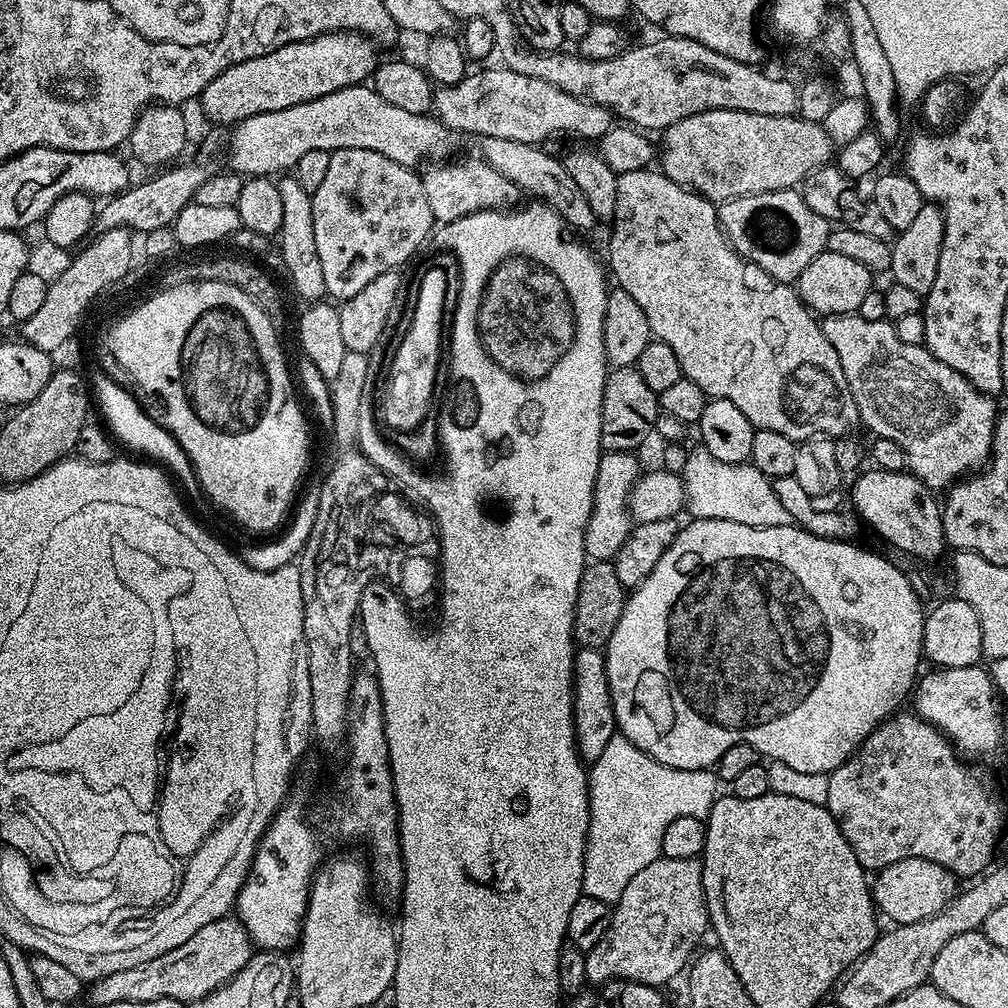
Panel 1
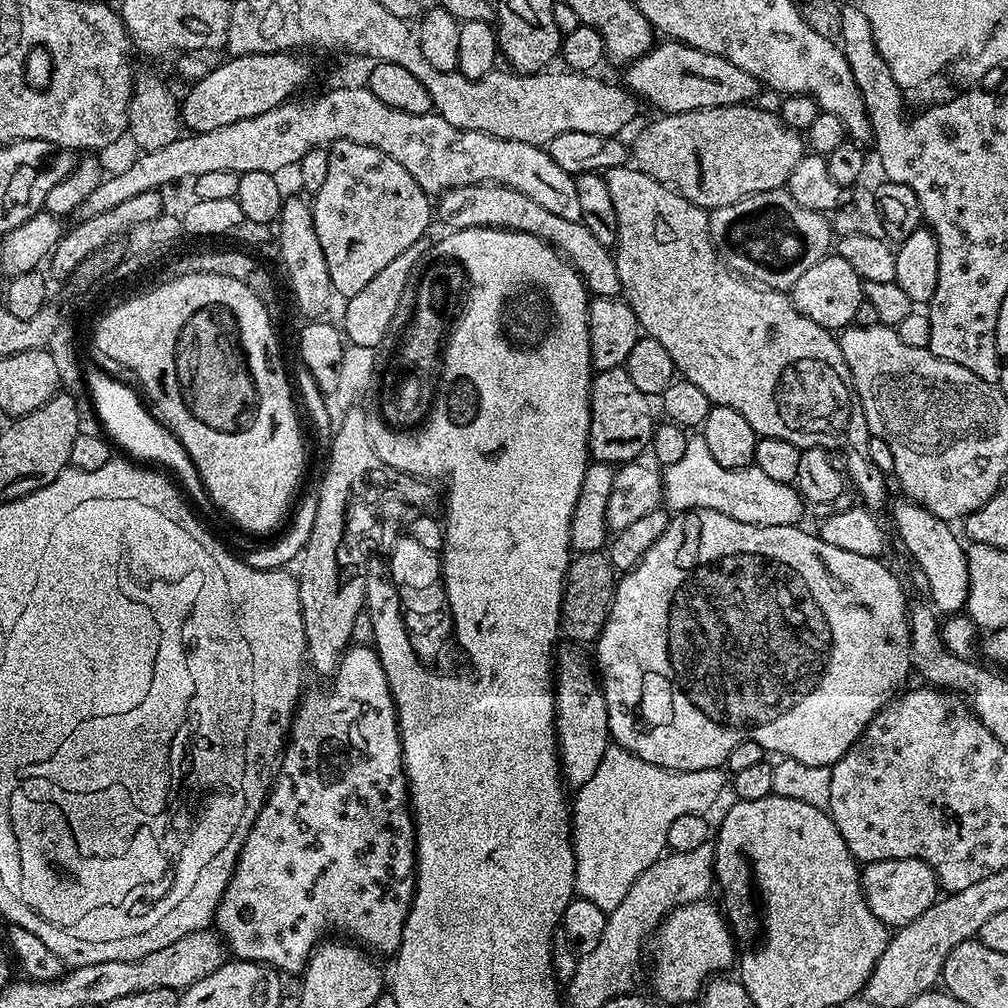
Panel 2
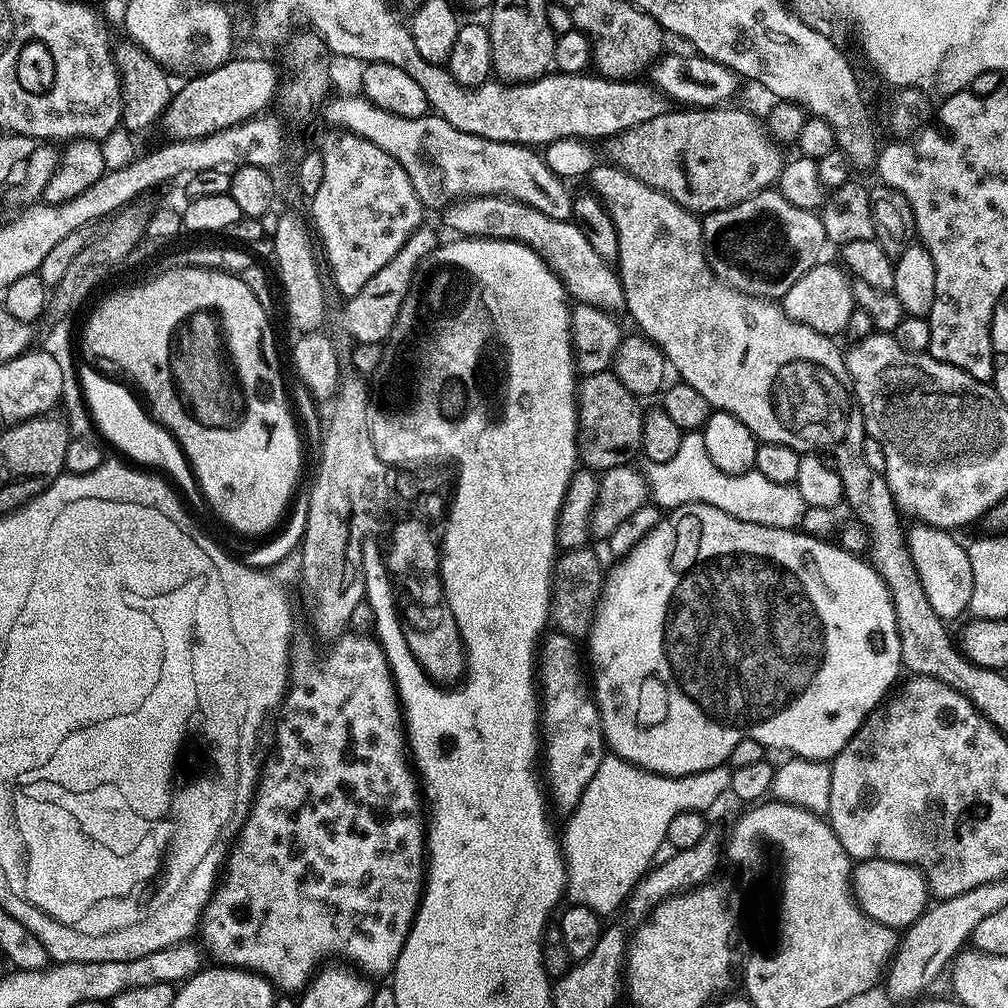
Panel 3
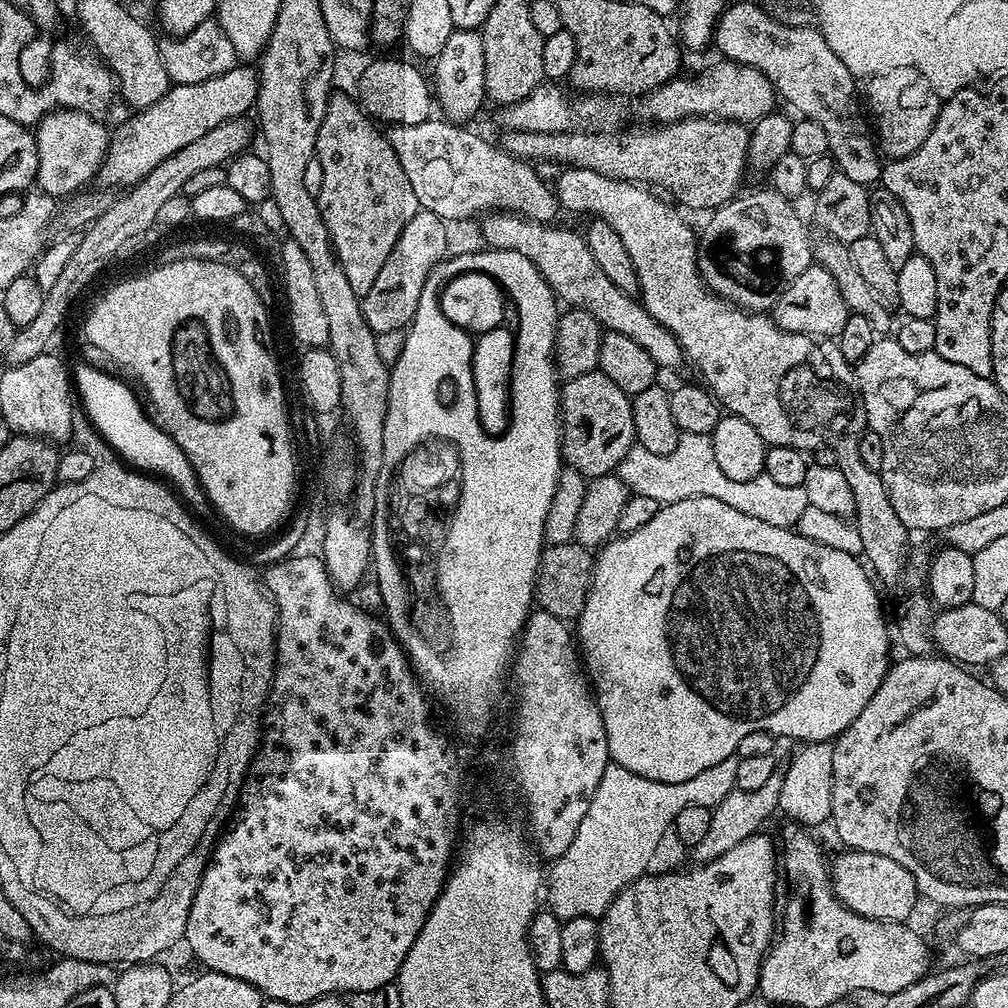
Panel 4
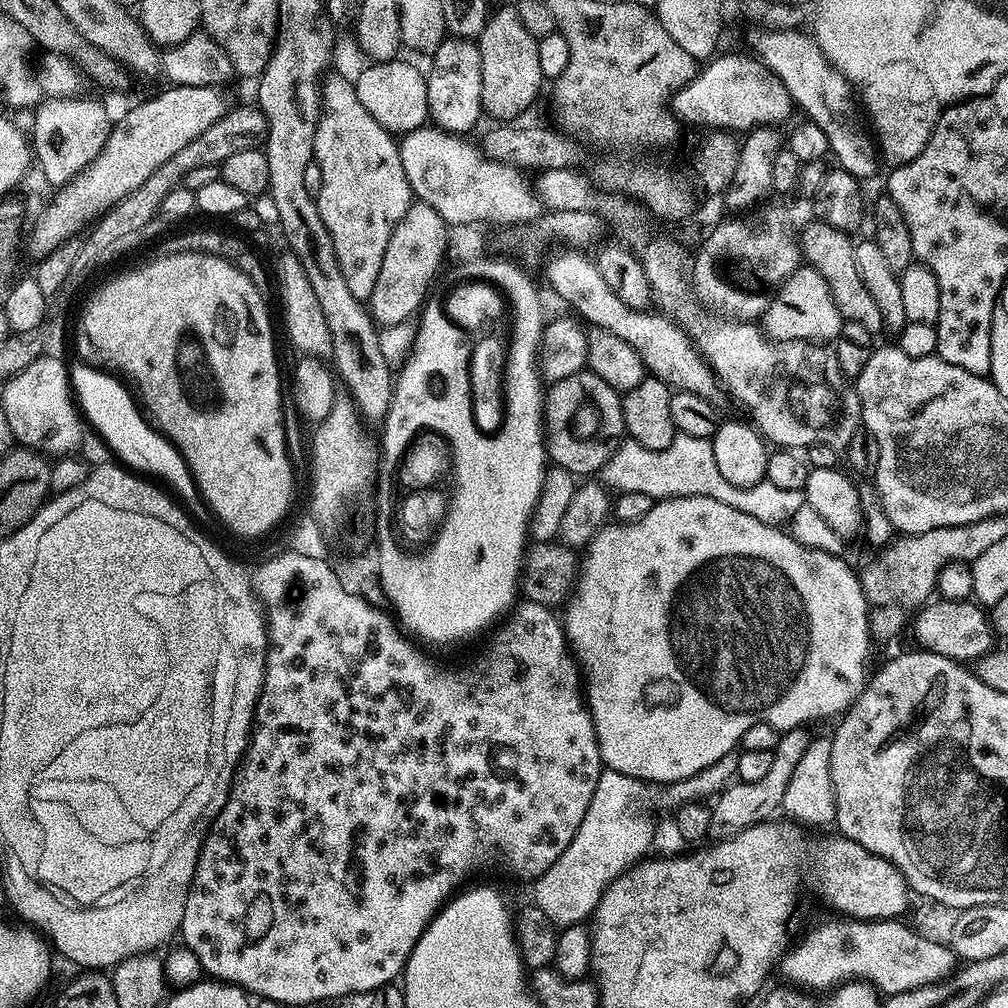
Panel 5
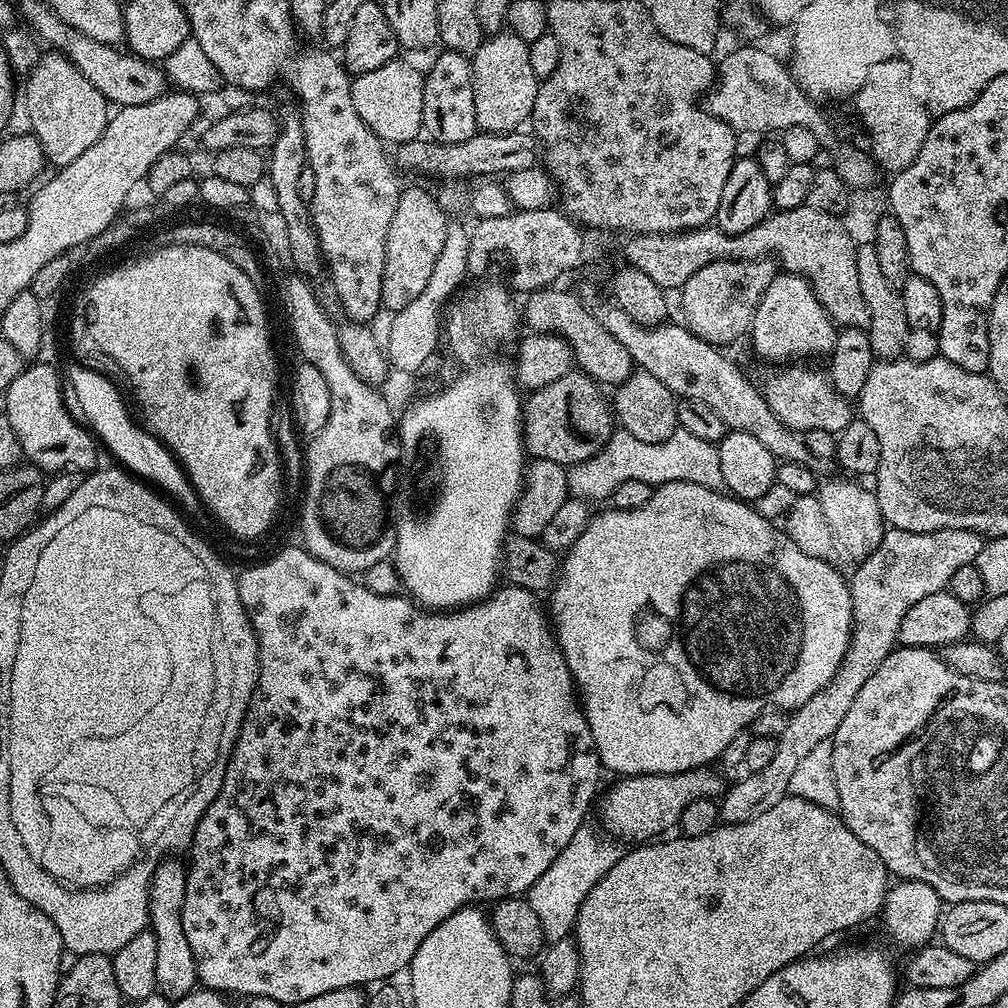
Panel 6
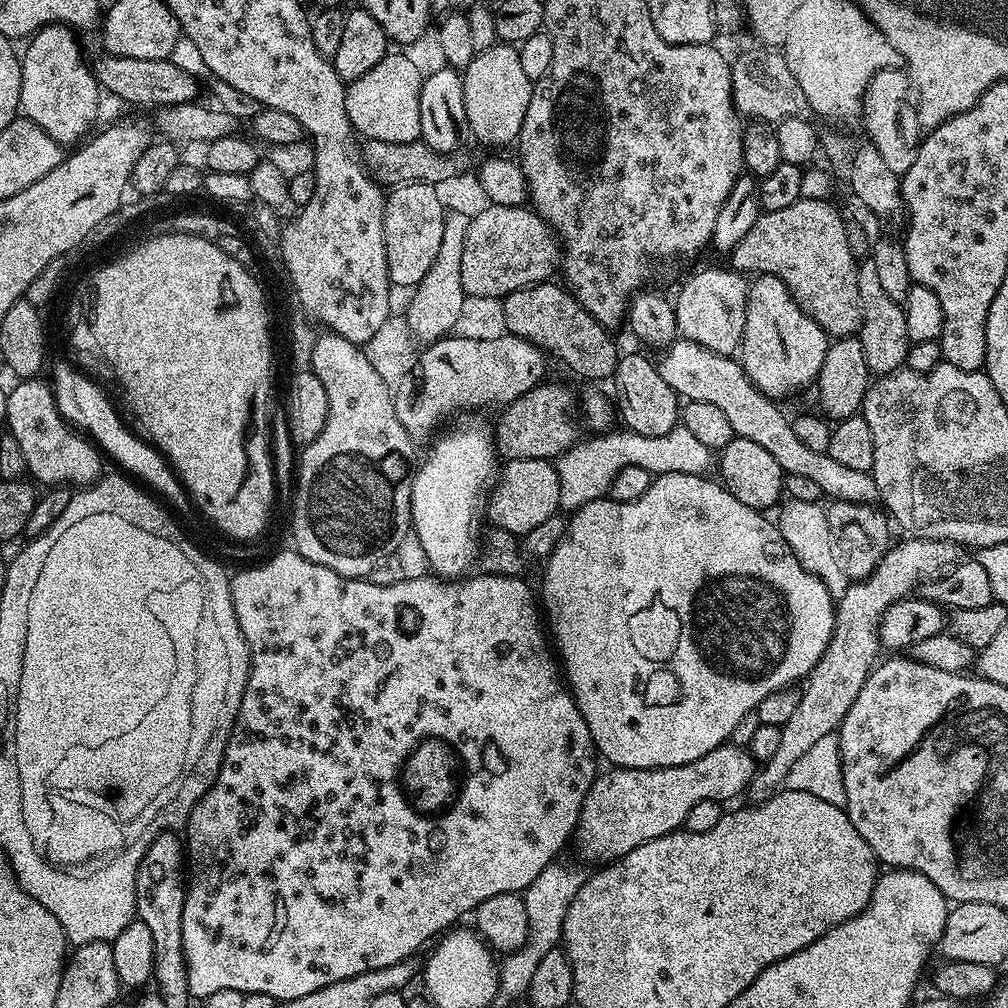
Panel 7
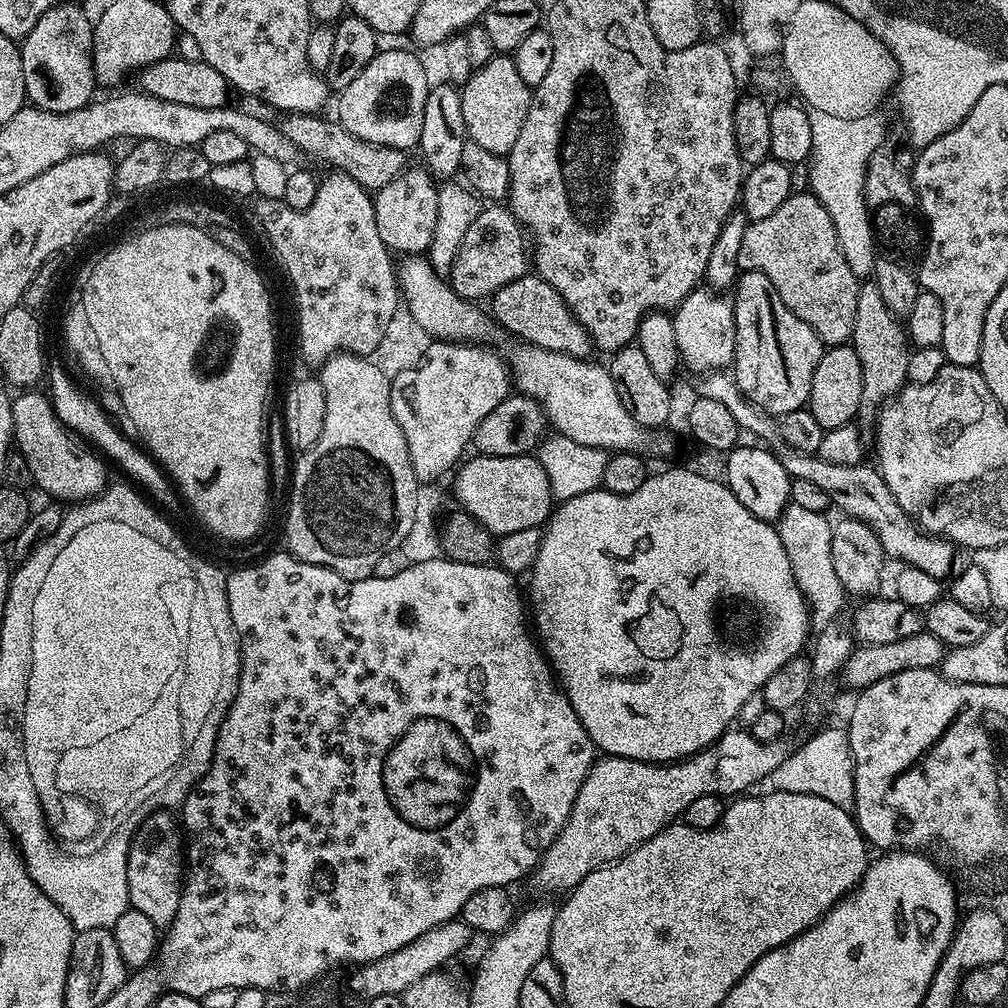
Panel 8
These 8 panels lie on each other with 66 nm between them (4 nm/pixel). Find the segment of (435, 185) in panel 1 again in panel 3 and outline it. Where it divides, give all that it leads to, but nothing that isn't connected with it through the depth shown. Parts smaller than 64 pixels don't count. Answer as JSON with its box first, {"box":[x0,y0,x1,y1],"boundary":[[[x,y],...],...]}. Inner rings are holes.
{"box":[443,196,625,314],"boundary":[[[473,196],[457,200],[443,209],[444,224],[460,238],[483,238],[485,240],[517,240],[539,252],[540,257],[564,283],[573,301],[602,308],[609,314],[619,313],[625,307],[624,291],[620,285],[617,269],[603,260],[586,242],[586,234],[571,219],[559,221],[534,210],[528,204],[519,204],[506,196]]]}

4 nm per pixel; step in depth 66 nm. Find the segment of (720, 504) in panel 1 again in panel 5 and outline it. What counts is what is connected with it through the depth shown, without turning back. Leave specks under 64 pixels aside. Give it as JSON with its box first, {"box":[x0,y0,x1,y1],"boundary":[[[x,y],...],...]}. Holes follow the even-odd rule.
{"box":[598,434,806,526],"boundary":[[[679,434],[669,448],[662,450],[646,450],[646,446],[638,441],[625,439],[616,453],[604,463],[598,476],[605,488],[617,493],[641,492],[650,494],[653,501],[667,500],[669,496],[709,496],[718,502],[726,502],[726,506],[734,506],[734,510],[742,510],[742,514],[758,518],[758,522],[777,526],[787,525],[798,508],[806,503],[803,492],[782,490],[767,478],[753,488],[730,486],[730,482],[726,482],[718,471],[718,462],[714,462],[711,440]]]}

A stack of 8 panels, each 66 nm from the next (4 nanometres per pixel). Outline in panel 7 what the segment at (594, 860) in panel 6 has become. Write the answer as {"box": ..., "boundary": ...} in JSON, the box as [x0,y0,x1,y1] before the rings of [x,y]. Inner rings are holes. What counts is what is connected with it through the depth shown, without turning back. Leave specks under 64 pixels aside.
{"box":[499,863,586,998],"boundary":[[[560,863],[547,864],[542,874],[538,874],[538,878],[534,878],[534,882],[530,882],[530,886],[522,893],[528,919],[528,940],[522,947],[515,952],[507,953],[499,961],[501,997],[518,998],[527,993],[530,978],[534,978],[534,966],[538,966],[542,957],[550,954],[550,950],[561,943],[566,910],[570,902],[574,902],[574,894],[578,894],[578,890],[583,886],[586,872],[572,864]]]}

